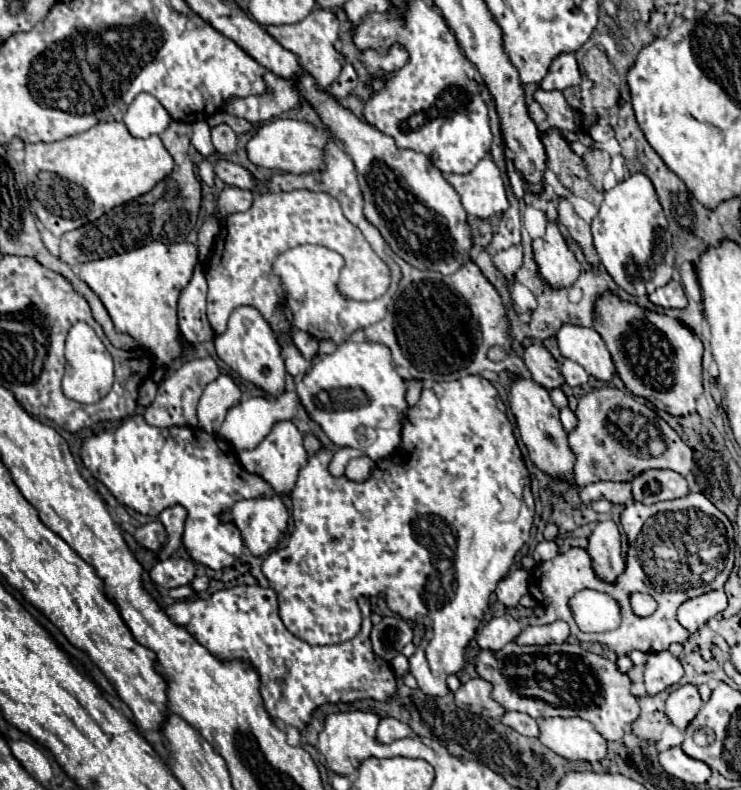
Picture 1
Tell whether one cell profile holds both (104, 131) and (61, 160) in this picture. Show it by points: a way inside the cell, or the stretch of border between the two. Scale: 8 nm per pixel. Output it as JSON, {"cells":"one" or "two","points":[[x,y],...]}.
{"cells":"one","points":[[85,150]]}

